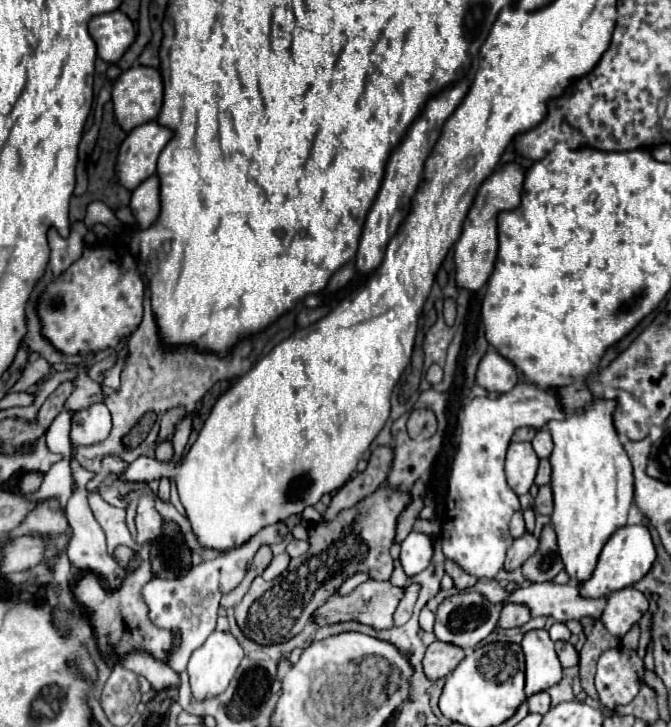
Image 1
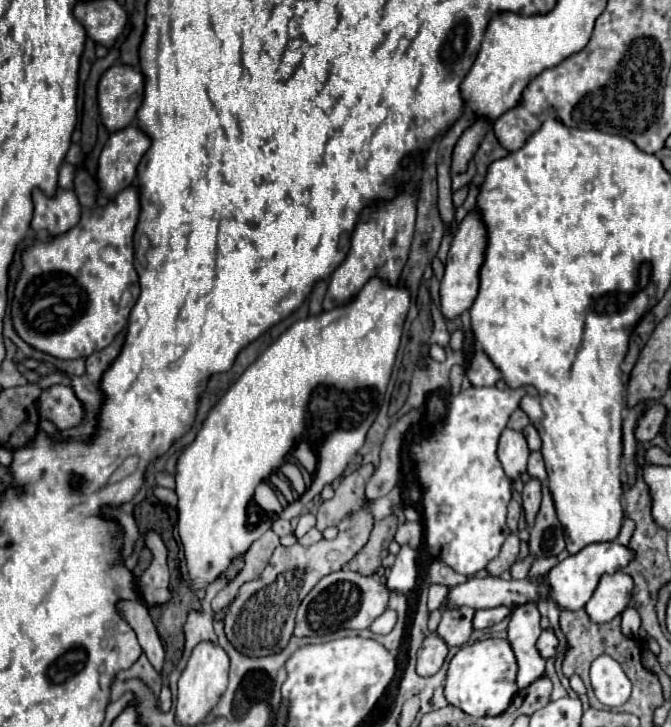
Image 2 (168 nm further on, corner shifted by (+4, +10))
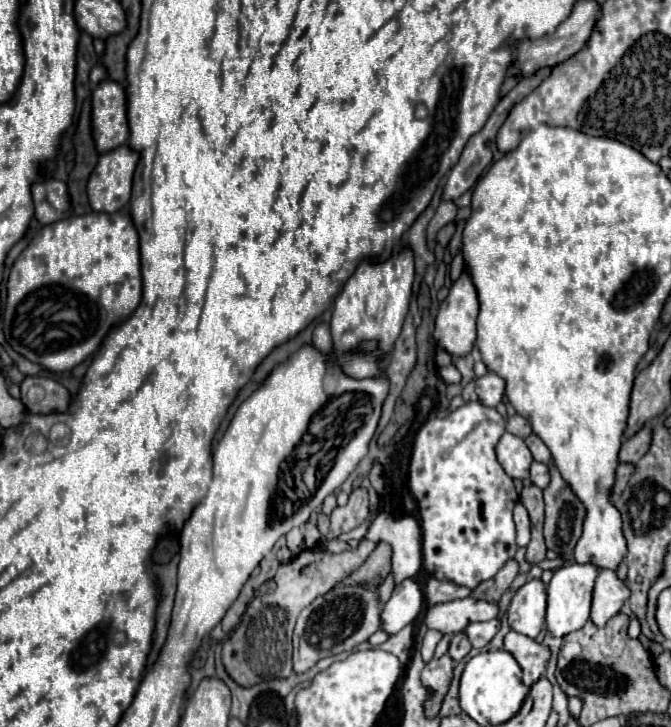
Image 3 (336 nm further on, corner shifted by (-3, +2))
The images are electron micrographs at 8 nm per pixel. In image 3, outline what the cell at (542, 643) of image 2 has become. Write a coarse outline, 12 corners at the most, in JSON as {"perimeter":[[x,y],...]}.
{"perimeter":[[508,631],[504,649],[524,671],[524,685],[538,681],[548,647]]}

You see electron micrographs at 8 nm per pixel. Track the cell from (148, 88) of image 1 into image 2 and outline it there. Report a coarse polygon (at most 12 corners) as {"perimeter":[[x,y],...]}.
{"perimeter":[[115,63],[99,81],[111,133],[137,121],[145,77]]}

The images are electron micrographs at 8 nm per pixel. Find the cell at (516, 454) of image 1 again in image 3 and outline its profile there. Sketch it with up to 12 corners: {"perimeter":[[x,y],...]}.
{"perimeter":[[504,433],[498,463],[512,479],[528,479],[534,459],[524,439]]}

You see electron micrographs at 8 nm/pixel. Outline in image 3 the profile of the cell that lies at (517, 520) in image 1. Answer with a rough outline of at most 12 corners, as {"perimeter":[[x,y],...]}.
{"perimeter":[[522,503],[514,507],[518,547],[530,541],[530,519]]}

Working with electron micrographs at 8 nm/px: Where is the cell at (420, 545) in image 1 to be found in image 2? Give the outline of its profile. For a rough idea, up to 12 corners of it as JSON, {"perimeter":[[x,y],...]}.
{"perimeter":[[401,545],[387,573],[391,591],[409,593],[417,577],[417,551]]}

